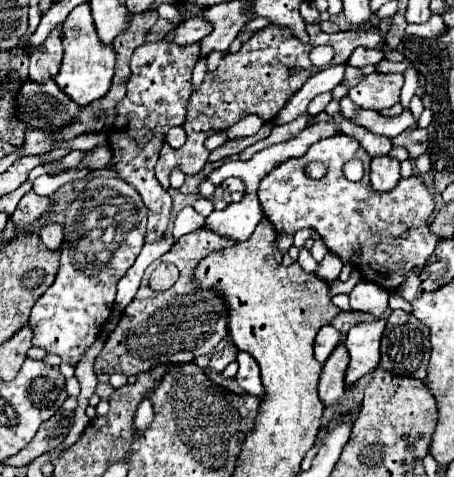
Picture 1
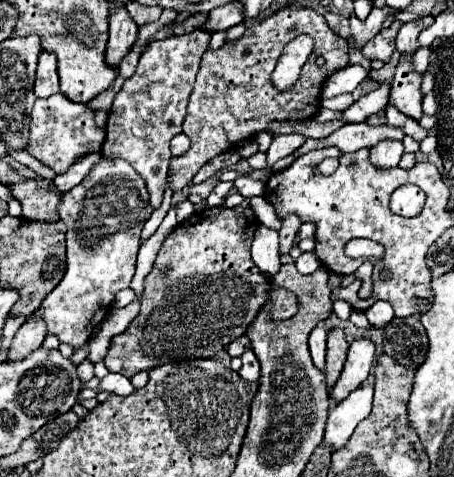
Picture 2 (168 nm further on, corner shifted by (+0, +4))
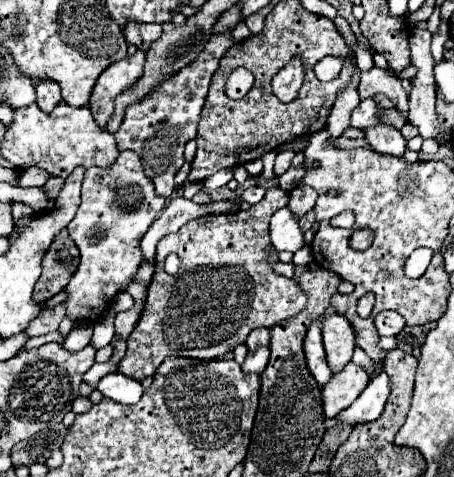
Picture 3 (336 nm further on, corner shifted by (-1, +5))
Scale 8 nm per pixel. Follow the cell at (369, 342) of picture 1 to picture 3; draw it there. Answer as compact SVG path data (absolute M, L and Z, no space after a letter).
M349 362L341 372L333 374L333 378L323 386L323 410L327 418L335 418L339 410L349 408L353 400L365 390L369 382L369 374L355 362Z

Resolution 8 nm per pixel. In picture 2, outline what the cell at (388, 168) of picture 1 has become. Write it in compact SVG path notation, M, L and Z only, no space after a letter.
M382 141L382 143L378 143L378 145L374 145L370 149L370 161L376 167L388 169L388 167L396 167L398 165L402 153L404 153L402 141Z

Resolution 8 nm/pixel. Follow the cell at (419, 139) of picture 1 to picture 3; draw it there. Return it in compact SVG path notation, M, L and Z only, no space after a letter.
M373 66L369 72L363 72L361 74L361 82L358 85L358 93L361 100L369 98L369 92L371 94L385 94L393 104L395 108L399 110L399 114L407 116L409 108L407 108L407 92L403 90L399 78L393 74L393 70L383 70L383 68L377 68Z

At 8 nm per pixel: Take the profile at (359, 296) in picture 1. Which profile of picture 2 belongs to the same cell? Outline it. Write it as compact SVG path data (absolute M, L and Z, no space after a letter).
M376 301L366 311L366 317L374 327L384 327L384 325L388 325L388 321L394 319L394 309L386 301Z

